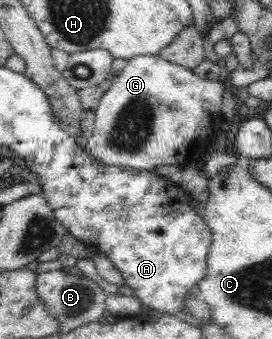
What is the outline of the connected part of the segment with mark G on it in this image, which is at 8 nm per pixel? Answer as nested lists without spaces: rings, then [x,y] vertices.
[[[140,55],[134,56],[127,60],[123,68],[114,74],[112,85],[110,89],[104,93],[102,100],[99,102],[96,111],[95,123],[92,131],[89,132],[87,152],[90,158],[99,162],[99,165],[106,165],[107,167],[122,167],[123,169],[130,168],[132,170],[140,171],[154,171],[161,166],[192,166],[202,158],[202,151],[206,150],[210,145],[210,140],[216,135],[224,123],[221,116],[221,106],[223,103],[223,85],[218,80],[206,80],[196,76],[191,69],[182,65],[175,64],[171,61],[162,59],[159,55]]]

